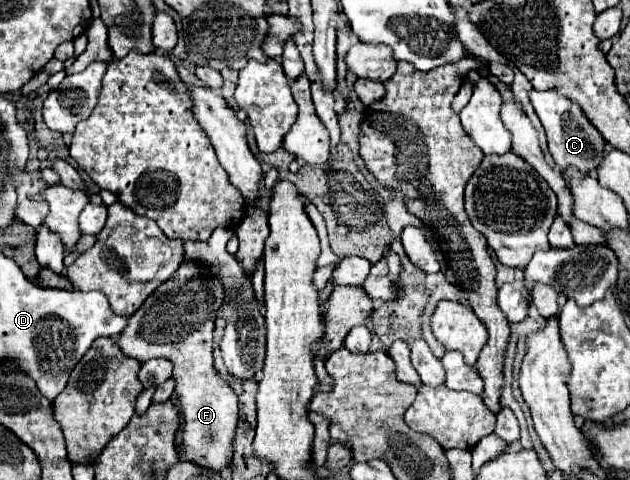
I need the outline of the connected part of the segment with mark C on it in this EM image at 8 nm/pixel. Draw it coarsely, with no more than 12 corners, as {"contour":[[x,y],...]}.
{"contour":[[556,89],[530,91],[560,171],[584,175],[606,143]]}

